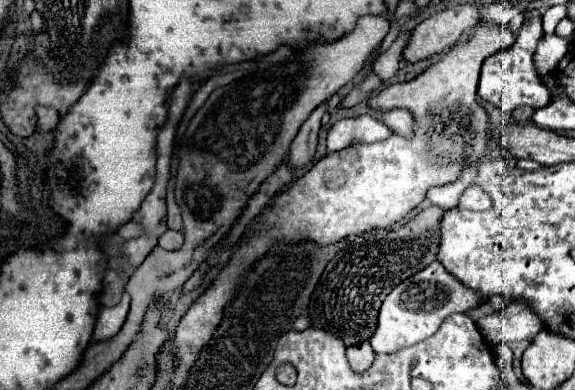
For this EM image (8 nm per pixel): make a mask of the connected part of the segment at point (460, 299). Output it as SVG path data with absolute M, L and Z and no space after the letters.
M431 262L427 268L397 284L383 300L377 320L377 332L369 340L371 348L375 354L393 354L401 348L419 344L425 338L433 336L447 316L455 312L467 312L471 308L477 308L479 304L481 300L479 296L475 296L475 292L463 288L463 284L447 274L439 262Z

